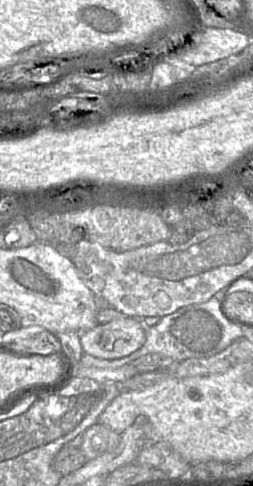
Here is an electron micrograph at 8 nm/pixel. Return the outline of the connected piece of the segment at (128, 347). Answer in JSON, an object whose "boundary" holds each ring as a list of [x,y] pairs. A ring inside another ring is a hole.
{"boundary":[[[125,316],[80,333],[83,351],[102,359],[120,359],[137,351],[146,340],[142,319]]]}

